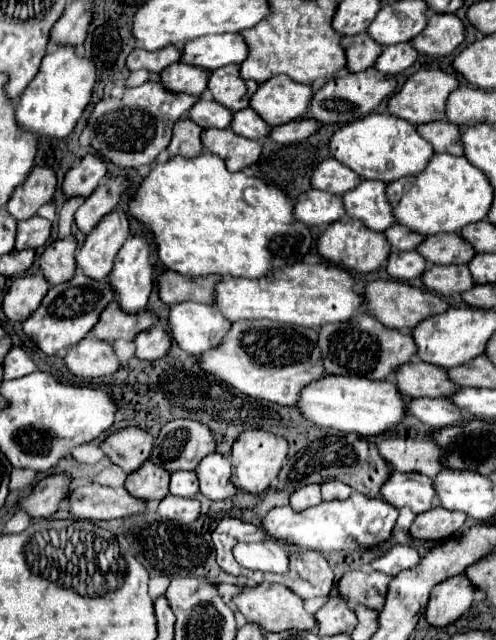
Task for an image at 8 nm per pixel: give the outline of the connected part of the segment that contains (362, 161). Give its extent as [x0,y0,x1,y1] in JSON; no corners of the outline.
[329,112,433,184]

